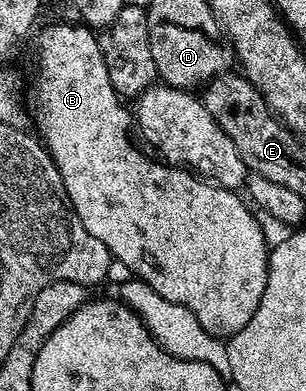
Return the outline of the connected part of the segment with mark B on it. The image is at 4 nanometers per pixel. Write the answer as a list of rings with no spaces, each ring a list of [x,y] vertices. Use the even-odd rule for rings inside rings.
[[[55,24],[52,28],[44,30],[43,37],[39,40],[39,85],[35,88],[36,94],[39,95],[39,112],[43,115],[41,140],[47,151],[51,153],[51,158],[55,161],[57,170],[65,182],[65,190],[69,194],[72,206],[75,207],[77,218],[81,218],[81,226],[85,226],[85,230],[89,230],[89,234],[93,234],[93,238],[101,238],[101,242],[105,242],[112,257],[121,261],[130,270],[132,277],[144,280],[153,290],[157,290],[157,294],[161,294],[161,298],[169,298],[169,302],[177,302],[181,306],[193,310],[197,322],[201,322],[201,326],[205,326],[205,330],[209,334],[220,338],[230,338],[233,334],[237,334],[237,330],[241,330],[249,323],[249,318],[253,318],[253,314],[257,314],[261,294],[265,294],[269,247],[265,240],[265,234],[258,224],[257,215],[238,191],[220,188],[218,184],[192,174],[186,167],[172,166],[166,162],[160,162],[158,159],[155,159],[156,161],[150,160],[146,156],[148,153],[142,147],[135,148],[134,142],[131,141],[133,120],[129,115],[128,105],[127,108],[123,105],[126,103],[115,91],[113,82],[109,82],[109,70],[103,57],[103,45],[100,37],[86,26],[78,27],[74,28],[71,24]]]

